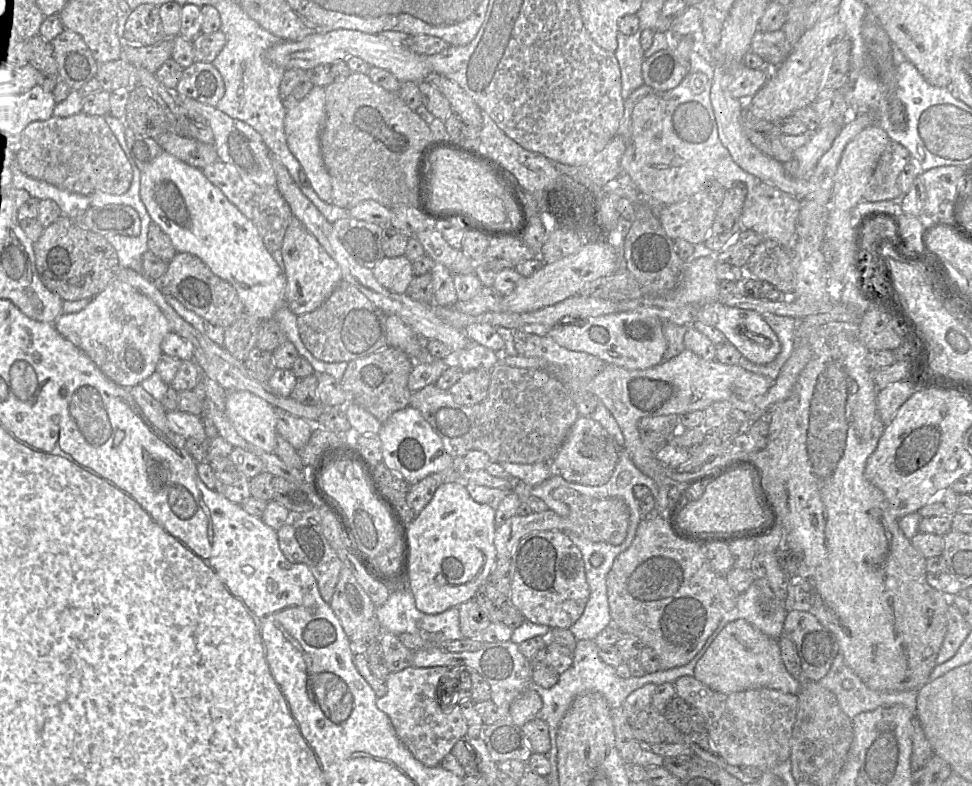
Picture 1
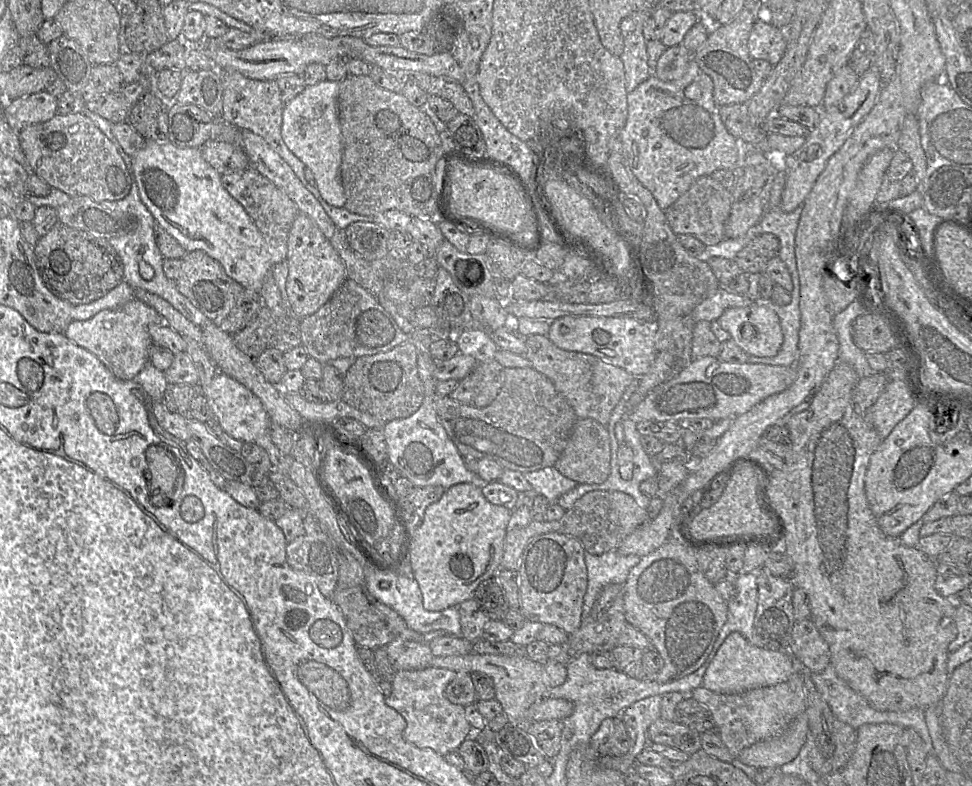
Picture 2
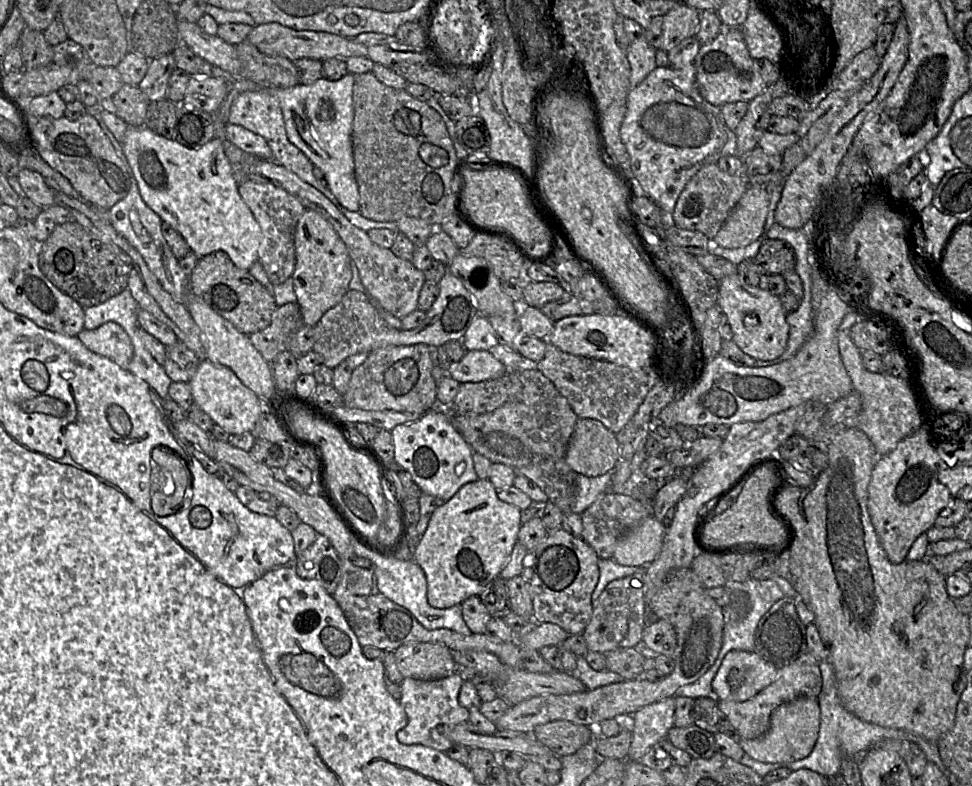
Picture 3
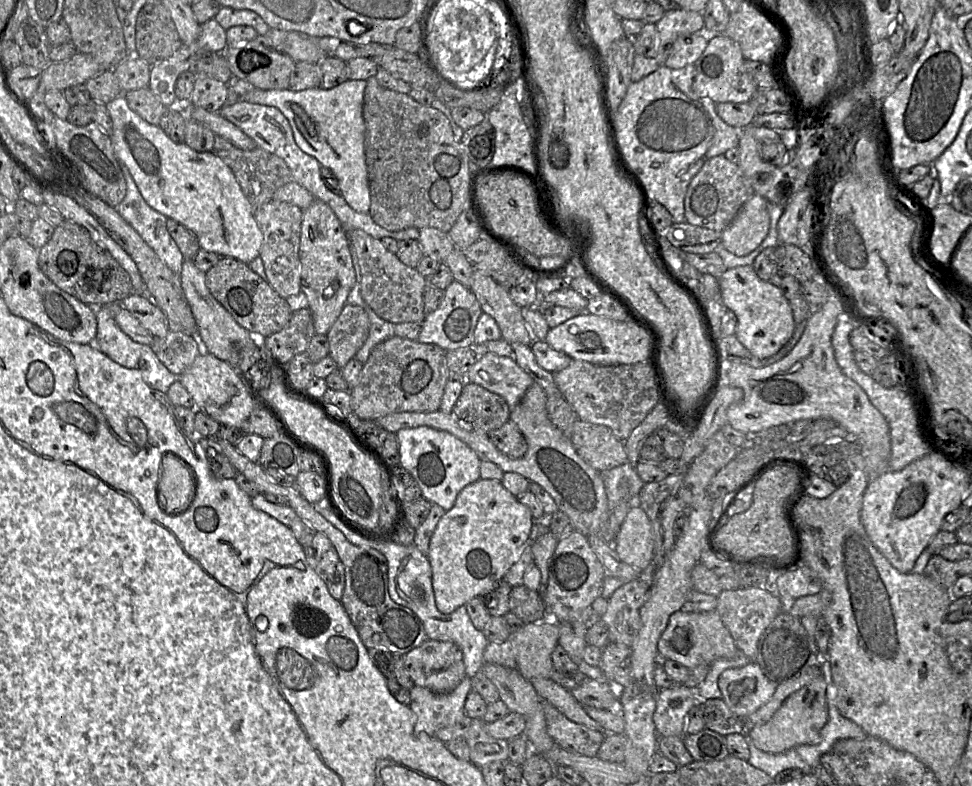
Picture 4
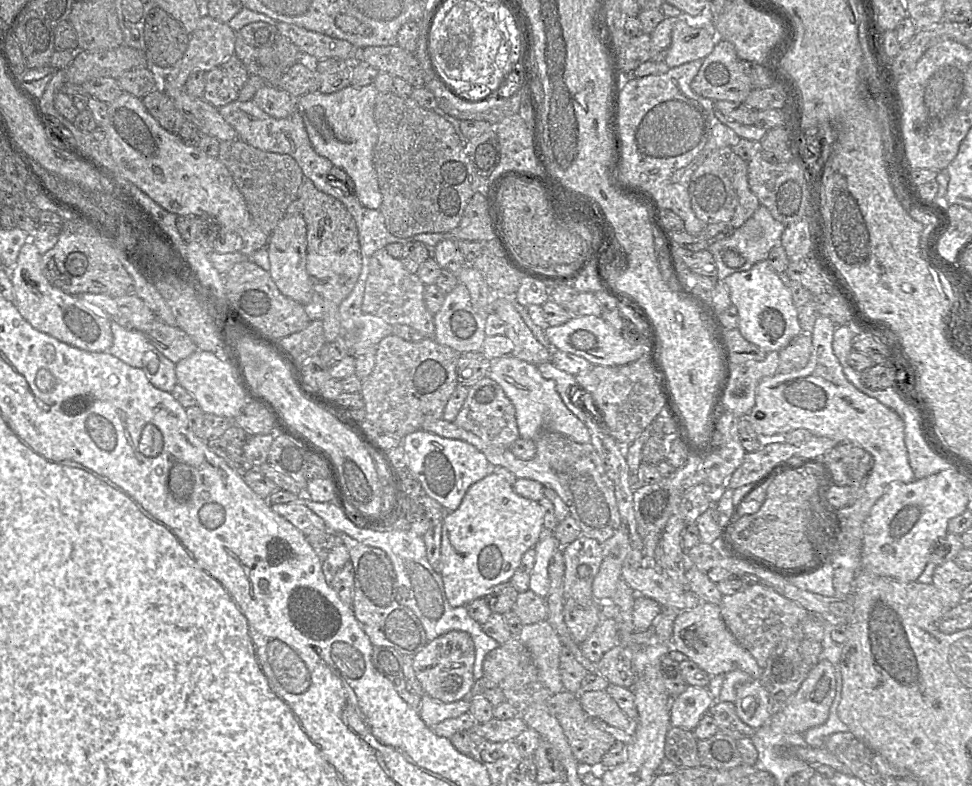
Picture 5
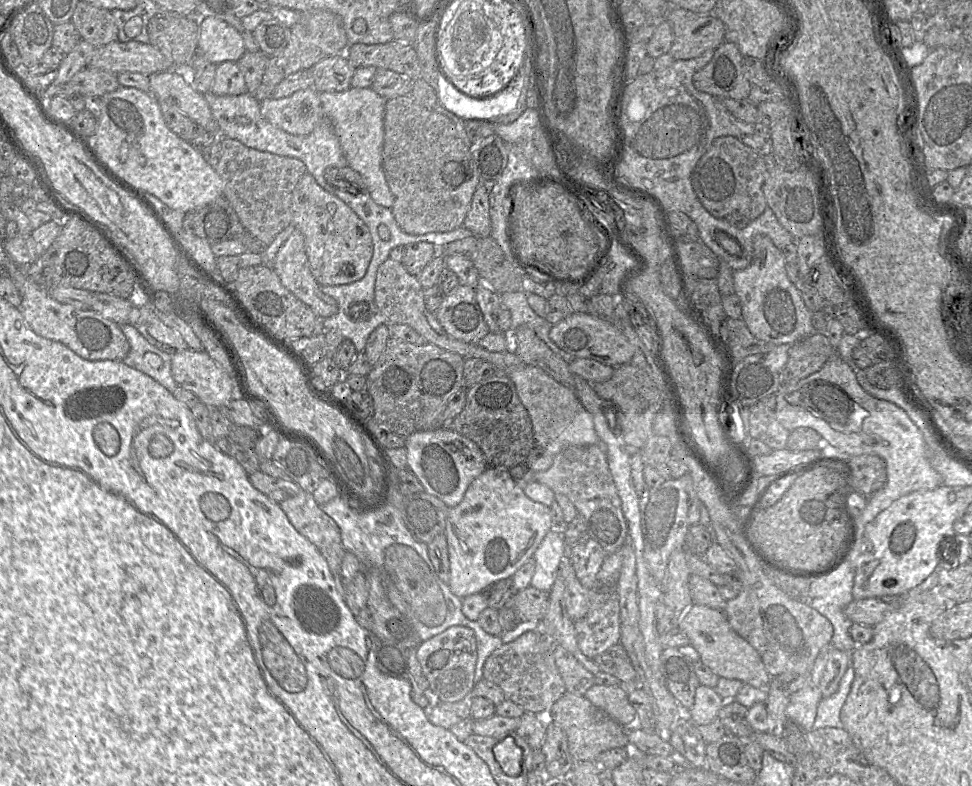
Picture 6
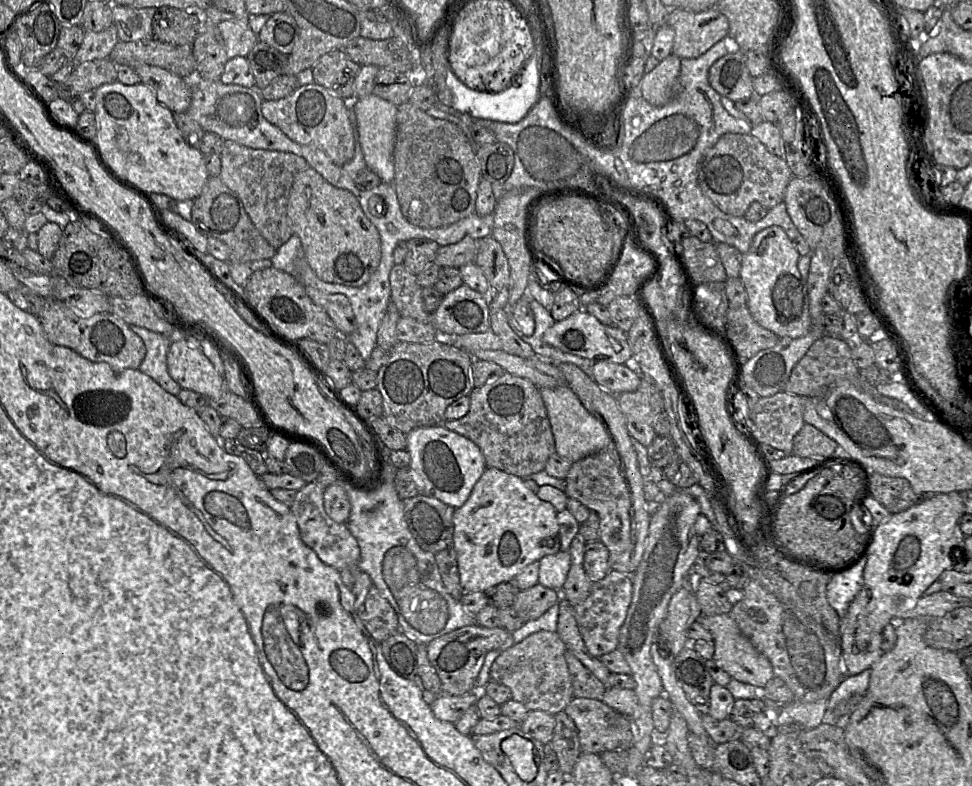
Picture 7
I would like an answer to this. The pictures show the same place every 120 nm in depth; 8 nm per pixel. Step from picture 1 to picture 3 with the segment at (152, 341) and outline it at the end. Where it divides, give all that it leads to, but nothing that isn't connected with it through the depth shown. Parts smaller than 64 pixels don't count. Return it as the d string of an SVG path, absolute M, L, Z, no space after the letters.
M106 322L93 330L83 329L77 338L92 352L104 356L127 369L134 355L132 341L115 322Z

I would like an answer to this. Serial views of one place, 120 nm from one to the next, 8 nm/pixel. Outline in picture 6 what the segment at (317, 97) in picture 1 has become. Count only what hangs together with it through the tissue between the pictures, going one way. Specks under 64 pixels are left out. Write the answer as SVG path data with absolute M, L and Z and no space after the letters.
M350 87L345 91L319 92L319 99L323 114L331 121L339 139L347 165L361 175L366 191L375 203L391 208L393 195L386 182L382 167L384 112L387 100L371 87Z

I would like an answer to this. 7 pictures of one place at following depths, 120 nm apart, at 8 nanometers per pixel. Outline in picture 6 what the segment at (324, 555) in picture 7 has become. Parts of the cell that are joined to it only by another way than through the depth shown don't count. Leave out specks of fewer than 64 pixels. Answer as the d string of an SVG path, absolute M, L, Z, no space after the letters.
M301 490L279 504L292 526L319 550L341 543L338 525L321 509L312 493Z

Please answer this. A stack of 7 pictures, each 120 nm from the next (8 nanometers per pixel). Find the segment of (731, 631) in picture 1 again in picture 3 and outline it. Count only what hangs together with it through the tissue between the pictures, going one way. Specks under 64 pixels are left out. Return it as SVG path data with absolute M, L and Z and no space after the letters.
M733 650L726 654L713 681L718 700L746 701L778 678L778 669L756 652Z

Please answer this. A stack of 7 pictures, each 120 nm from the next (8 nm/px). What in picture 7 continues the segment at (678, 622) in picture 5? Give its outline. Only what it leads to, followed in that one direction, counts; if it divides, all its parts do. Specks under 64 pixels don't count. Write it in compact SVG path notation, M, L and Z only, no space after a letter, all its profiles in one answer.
M731 613L720 615L701 614L696 621L712 634L712 641L715 648L712 659L731 678L764 688L767 682L775 677L770 660L760 653L741 632Z

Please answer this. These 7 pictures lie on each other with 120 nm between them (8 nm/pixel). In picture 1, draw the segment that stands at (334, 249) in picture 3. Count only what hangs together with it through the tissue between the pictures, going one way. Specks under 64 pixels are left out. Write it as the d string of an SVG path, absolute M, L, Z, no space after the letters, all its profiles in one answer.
M295 217L287 227L280 251L286 277L285 304L296 316L318 309L342 281L339 265Z

